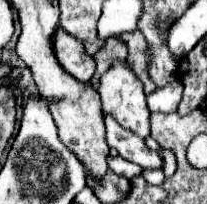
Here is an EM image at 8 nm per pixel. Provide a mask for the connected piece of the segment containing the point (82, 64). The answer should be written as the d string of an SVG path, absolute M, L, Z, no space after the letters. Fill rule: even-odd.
M57 27L55 35L53 35L53 49L55 49L55 57L57 61L61 61L61 67L73 75L79 81L89 81L93 71L95 71L95 61L93 57L89 57L85 53L85 49L81 47L81 41L73 39L73 35L69 35L65 29Z

